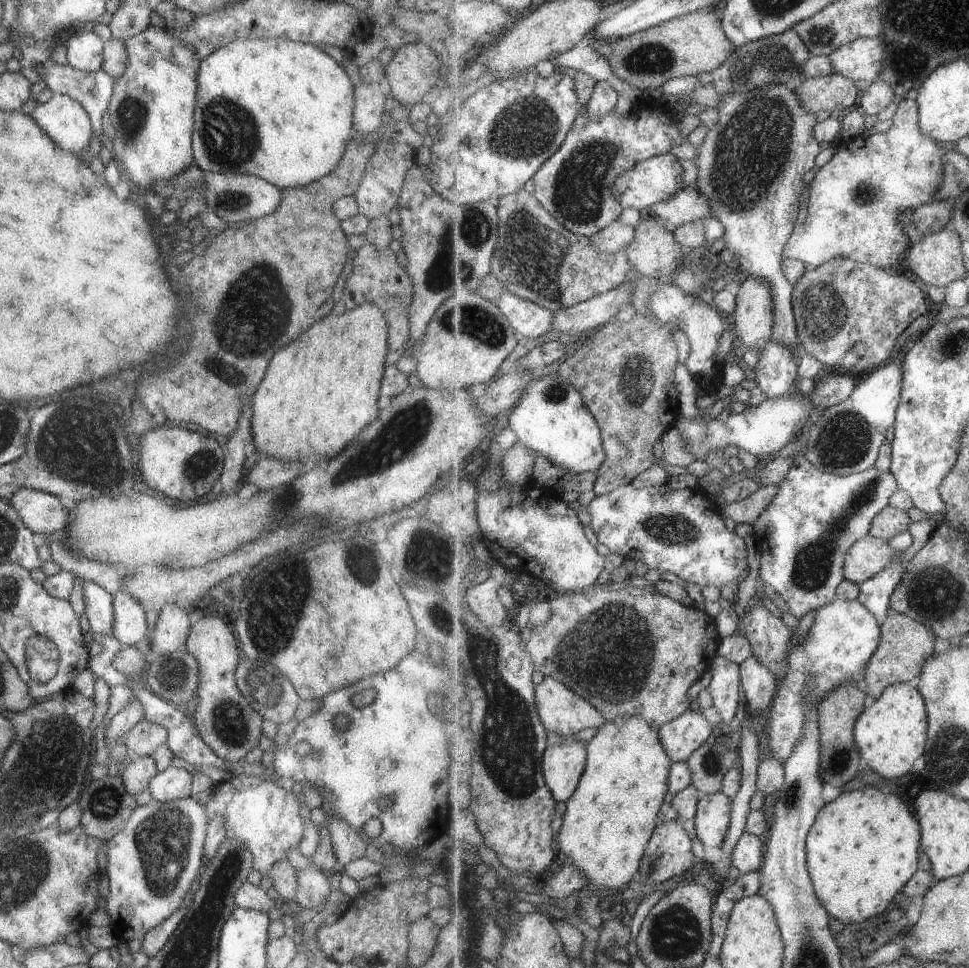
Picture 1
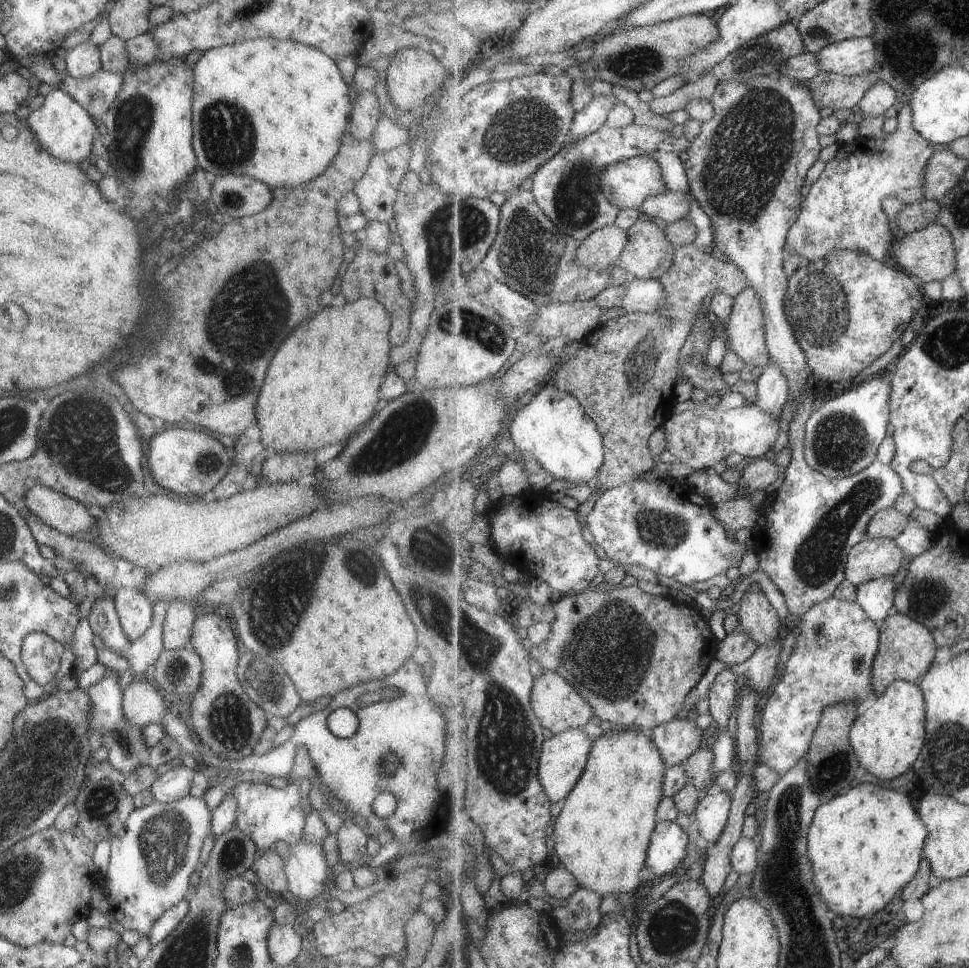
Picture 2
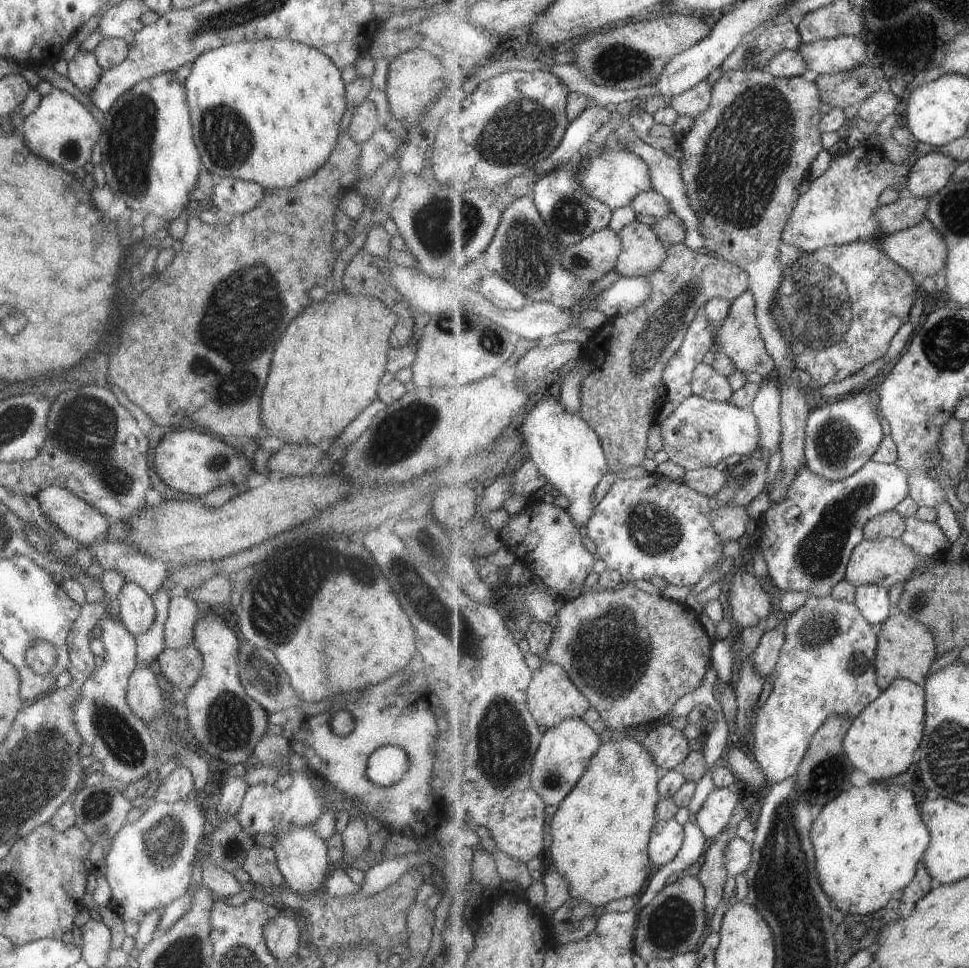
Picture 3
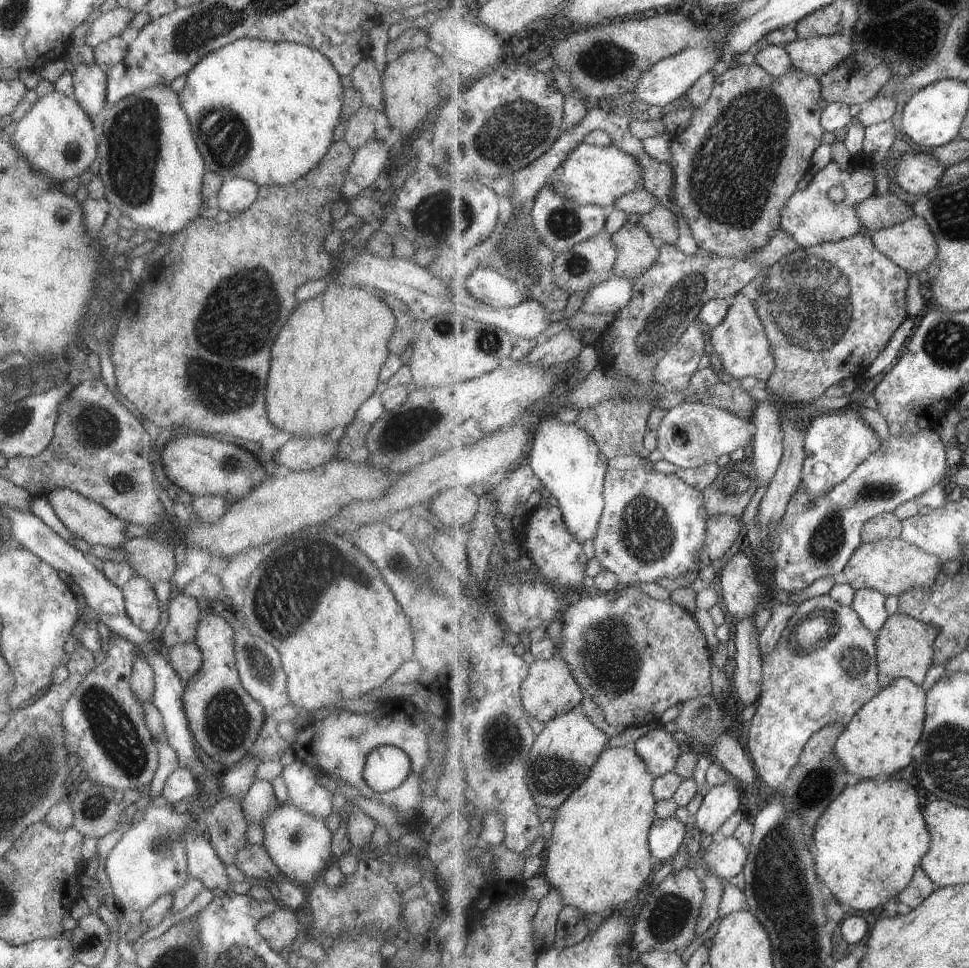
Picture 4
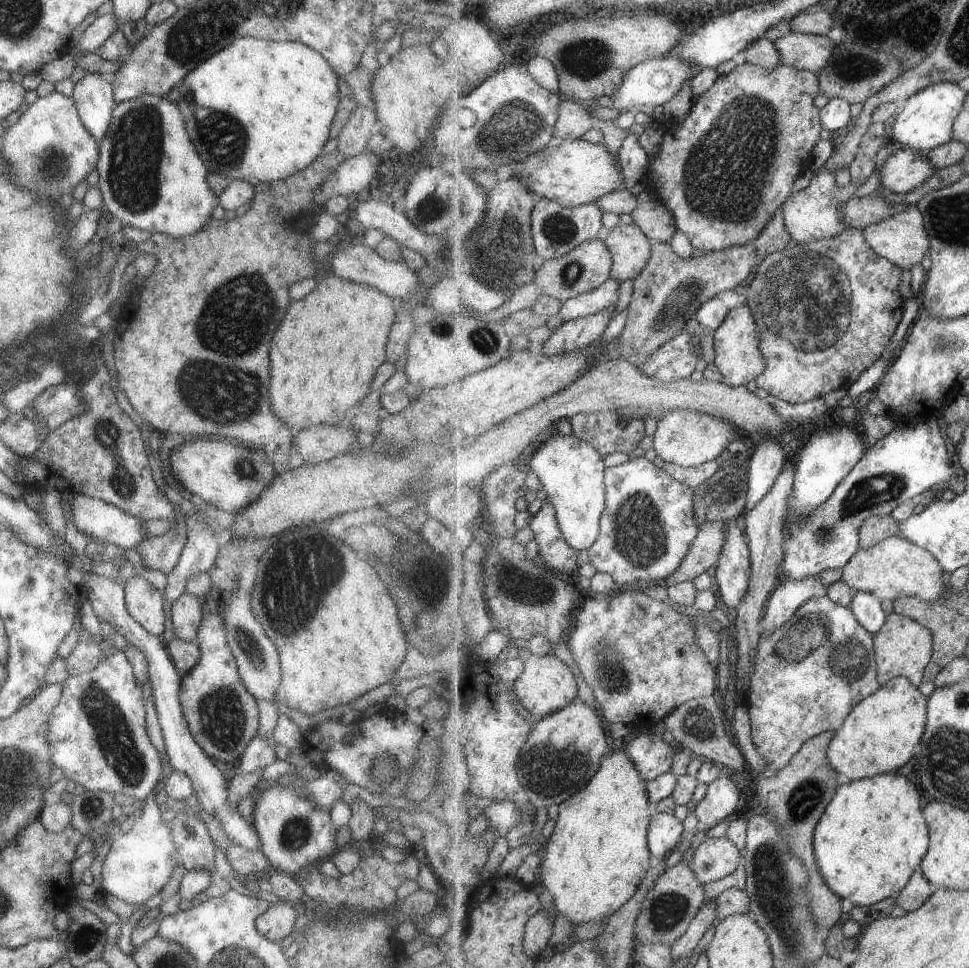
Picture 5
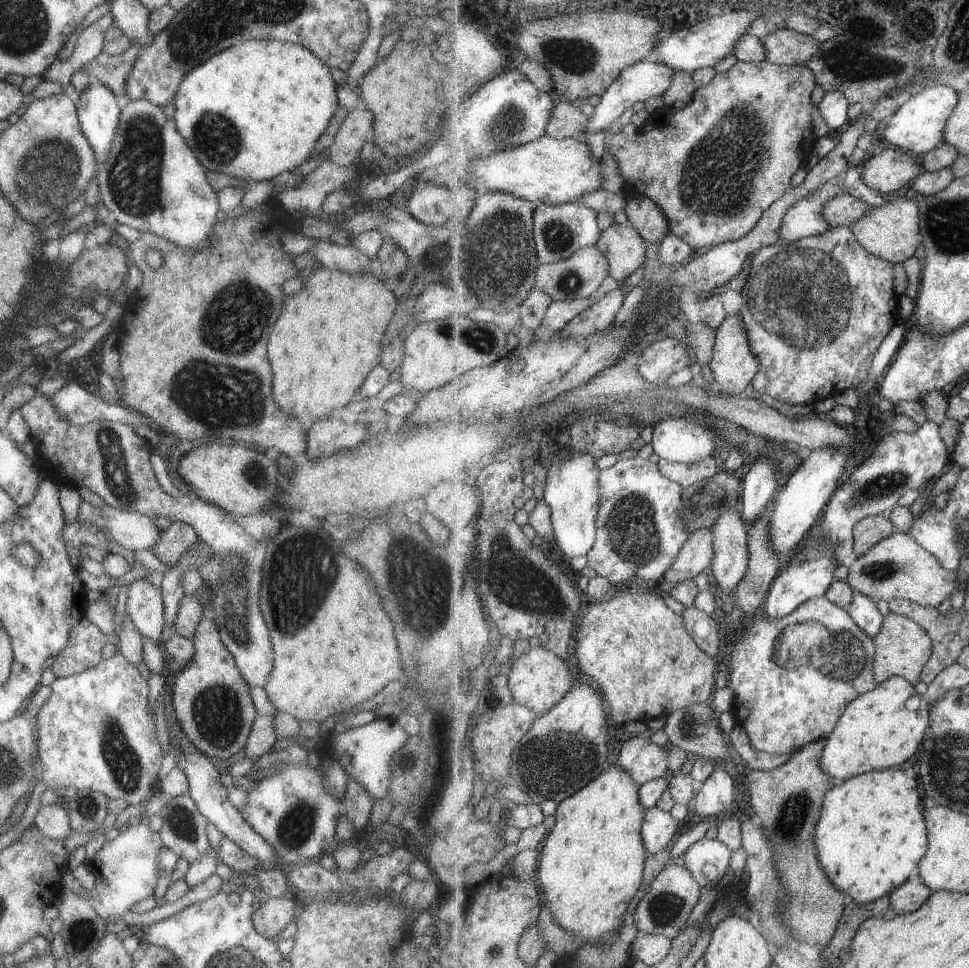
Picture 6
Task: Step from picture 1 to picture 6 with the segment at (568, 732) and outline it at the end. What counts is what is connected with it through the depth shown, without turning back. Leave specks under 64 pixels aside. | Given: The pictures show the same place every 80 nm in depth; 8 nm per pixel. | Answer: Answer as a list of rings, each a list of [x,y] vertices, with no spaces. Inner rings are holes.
[[[544,647],[529,648],[525,654],[512,662],[511,671],[507,672],[508,688],[514,701],[539,713],[541,716],[549,713],[557,702],[561,702],[573,688],[574,676],[571,674],[570,663]]]

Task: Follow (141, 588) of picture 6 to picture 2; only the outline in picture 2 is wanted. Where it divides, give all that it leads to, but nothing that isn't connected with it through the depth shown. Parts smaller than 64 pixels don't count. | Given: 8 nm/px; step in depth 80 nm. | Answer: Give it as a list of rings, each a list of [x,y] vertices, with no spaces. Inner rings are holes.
[[[123,586],[111,598],[125,638],[133,642],[151,624],[152,602],[138,589]]]

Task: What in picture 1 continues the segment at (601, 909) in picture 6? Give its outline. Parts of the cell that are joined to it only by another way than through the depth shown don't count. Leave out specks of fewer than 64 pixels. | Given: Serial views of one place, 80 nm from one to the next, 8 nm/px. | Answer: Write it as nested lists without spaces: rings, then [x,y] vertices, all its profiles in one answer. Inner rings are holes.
[[[625,715],[615,720],[607,721],[597,730],[596,735],[586,743],[586,749],[588,750],[588,761],[586,762],[584,776],[581,777],[576,793],[566,802],[566,811],[560,821],[558,844],[559,849],[563,852],[564,859],[566,861],[571,860],[574,865],[577,865],[577,868],[580,868],[590,878],[590,883],[595,886],[598,892],[607,894],[612,890],[625,889],[627,884],[632,882],[631,878],[639,872],[644,852],[648,849],[649,841],[653,833],[656,832],[656,826],[661,821],[660,810],[664,806],[669,794],[671,794],[669,775],[674,762],[666,746],[662,743],[659,730],[641,715]]]

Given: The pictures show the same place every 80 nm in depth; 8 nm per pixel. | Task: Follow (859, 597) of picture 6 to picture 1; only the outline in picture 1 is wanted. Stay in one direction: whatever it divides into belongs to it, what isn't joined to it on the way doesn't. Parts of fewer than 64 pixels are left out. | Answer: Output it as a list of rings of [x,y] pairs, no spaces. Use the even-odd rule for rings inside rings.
[[[897,551],[897,556],[895,556],[891,568],[883,570],[877,576],[873,576],[860,585],[860,602],[877,616],[882,614],[887,616],[891,612],[892,595],[899,587],[904,578],[903,574],[906,572],[901,554],[903,552]]]

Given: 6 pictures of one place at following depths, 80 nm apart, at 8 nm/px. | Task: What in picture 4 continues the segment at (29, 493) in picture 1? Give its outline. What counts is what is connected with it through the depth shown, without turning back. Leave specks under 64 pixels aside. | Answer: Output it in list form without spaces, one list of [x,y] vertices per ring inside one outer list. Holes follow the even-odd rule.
[[[55,489],[46,494],[46,501],[51,506],[55,516],[67,528],[69,534],[75,538],[82,538],[90,546],[101,544],[107,548],[117,548],[123,539],[123,526],[127,524],[119,517],[108,513],[96,502],[77,494],[69,489]]]

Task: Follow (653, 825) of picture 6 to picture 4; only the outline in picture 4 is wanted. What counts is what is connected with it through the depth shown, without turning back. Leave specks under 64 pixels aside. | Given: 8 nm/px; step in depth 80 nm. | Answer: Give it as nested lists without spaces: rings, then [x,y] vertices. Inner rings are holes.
[[[675,817],[657,819],[650,831],[650,846],[658,864],[671,862],[686,842],[688,827]]]

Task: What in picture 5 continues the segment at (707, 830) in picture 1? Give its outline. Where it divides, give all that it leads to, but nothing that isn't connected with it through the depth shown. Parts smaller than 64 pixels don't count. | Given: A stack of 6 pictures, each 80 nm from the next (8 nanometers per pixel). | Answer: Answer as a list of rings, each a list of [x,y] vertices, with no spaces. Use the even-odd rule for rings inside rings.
[[[724,771],[715,782],[708,785],[706,795],[696,804],[694,814],[699,827],[710,829],[723,821],[731,820],[733,814],[739,811],[740,796],[735,782]]]

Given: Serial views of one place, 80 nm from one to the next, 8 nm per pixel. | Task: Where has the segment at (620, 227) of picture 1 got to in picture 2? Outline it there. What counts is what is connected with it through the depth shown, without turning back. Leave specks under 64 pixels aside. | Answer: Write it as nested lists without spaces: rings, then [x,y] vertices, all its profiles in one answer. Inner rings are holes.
[[[609,225],[593,232],[577,248],[577,262],[587,268],[609,270],[618,265],[623,250],[629,243],[629,234],[619,226]]]

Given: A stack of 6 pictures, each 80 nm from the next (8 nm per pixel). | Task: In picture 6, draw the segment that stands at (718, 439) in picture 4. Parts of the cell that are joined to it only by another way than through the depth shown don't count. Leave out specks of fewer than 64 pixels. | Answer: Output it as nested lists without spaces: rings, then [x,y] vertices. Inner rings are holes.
[[[671,418],[654,425],[654,453],[671,463],[689,463],[714,456],[721,444],[713,430],[685,418]]]

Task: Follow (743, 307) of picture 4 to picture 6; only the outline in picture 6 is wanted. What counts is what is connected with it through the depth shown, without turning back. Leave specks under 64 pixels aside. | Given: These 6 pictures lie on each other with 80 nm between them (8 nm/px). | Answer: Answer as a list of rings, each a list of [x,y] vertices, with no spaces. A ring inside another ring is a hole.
[[[730,314],[716,332],[716,344],[710,365],[714,379],[711,389],[714,392],[725,392],[731,396],[735,396],[735,394],[739,396],[760,373],[760,359],[757,358],[757,354],[753,352],[751,344],[749,344],[749,336],[745,334],[747,328],[745,328],[741,314]]]

